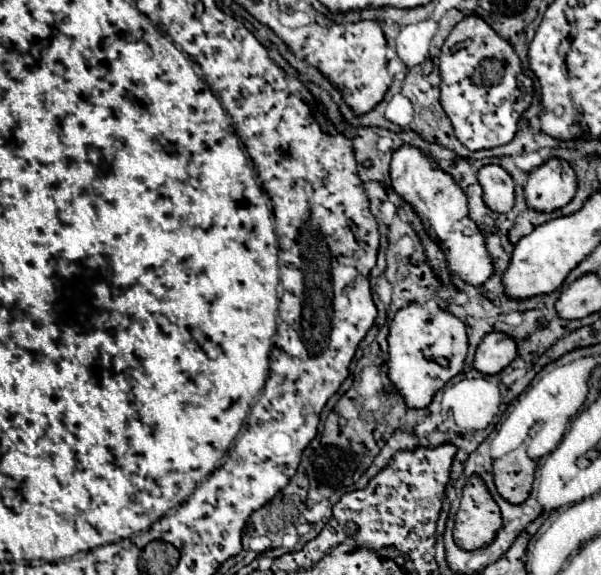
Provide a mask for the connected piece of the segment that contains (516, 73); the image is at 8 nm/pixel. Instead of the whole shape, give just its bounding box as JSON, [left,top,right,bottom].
[439,17,533,151]

